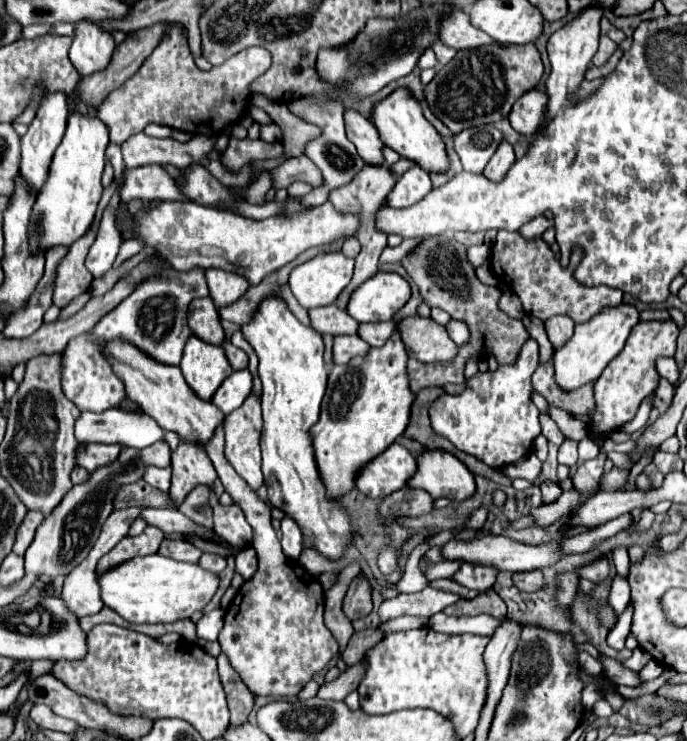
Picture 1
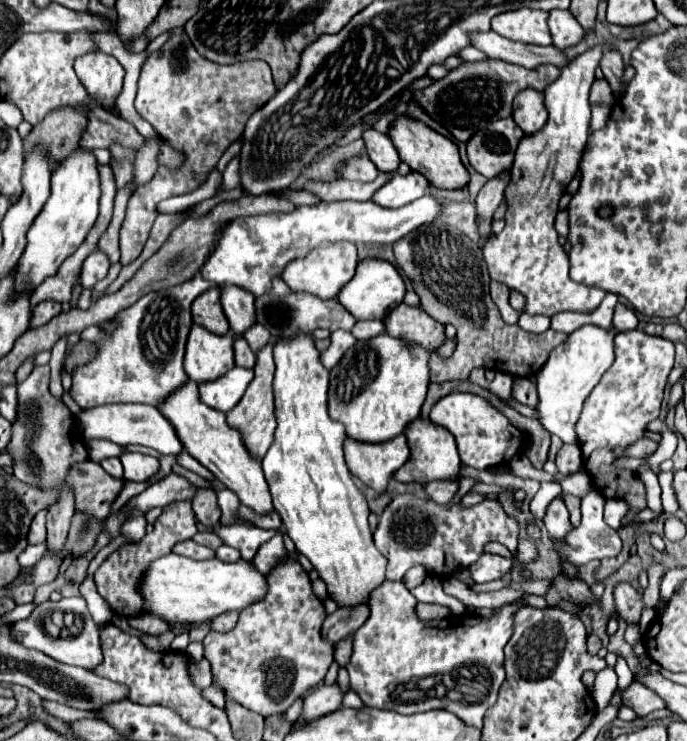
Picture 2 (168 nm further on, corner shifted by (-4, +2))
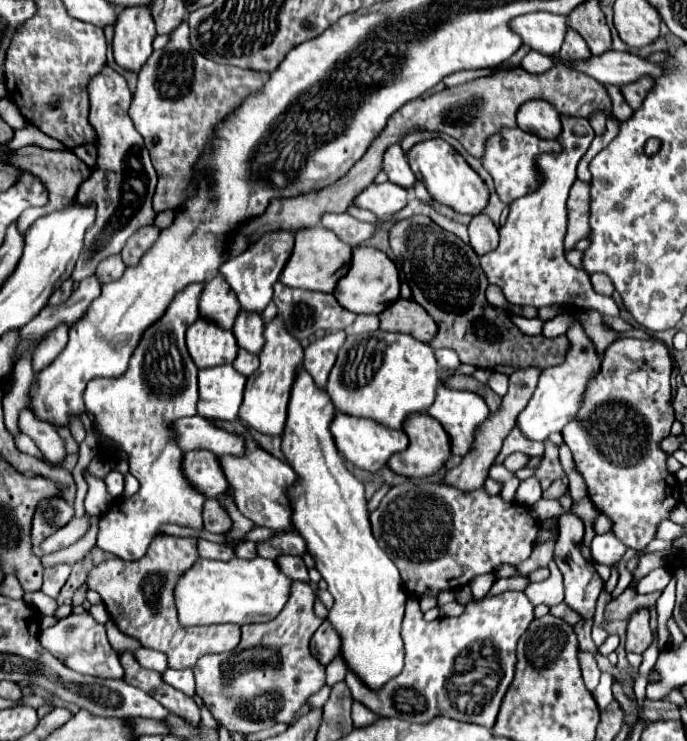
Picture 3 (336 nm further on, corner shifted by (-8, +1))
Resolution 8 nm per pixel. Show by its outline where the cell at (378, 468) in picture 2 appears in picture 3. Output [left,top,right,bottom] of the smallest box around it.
[331,411,409,473]

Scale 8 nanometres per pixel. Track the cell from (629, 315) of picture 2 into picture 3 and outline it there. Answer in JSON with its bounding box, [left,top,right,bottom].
[481,117,619,317]

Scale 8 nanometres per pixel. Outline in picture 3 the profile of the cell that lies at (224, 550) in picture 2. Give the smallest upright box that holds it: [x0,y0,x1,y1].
[235,541,257,559]

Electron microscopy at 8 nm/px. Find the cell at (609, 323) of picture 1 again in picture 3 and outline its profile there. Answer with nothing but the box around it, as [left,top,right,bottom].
[517,325,601,441]

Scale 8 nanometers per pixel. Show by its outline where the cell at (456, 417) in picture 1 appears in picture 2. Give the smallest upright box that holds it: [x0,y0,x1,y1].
[429,394,527,470]

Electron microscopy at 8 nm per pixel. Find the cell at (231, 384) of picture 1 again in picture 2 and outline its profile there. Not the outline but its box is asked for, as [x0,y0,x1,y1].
[199,366,253,412]

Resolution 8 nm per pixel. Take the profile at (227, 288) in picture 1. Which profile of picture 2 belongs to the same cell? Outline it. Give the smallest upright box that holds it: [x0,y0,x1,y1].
[221,286,255,336]

